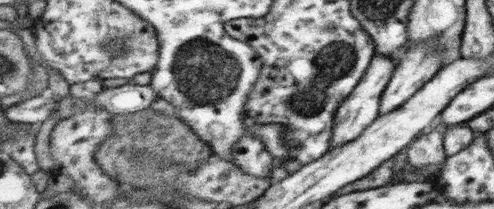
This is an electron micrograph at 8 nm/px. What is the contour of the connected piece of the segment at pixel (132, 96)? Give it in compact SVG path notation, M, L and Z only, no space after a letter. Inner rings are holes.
M126 84L119 87L108 87L101 89L101 92L93 99L93 107L106 109L112 115L123 115L144 110L157 94L149 85Z

